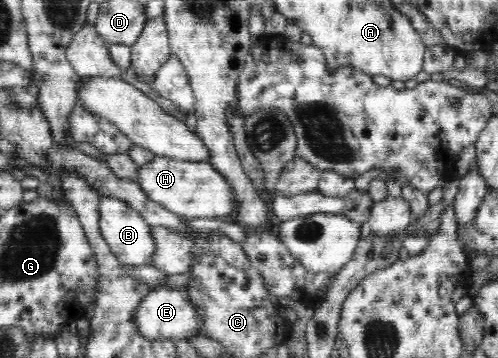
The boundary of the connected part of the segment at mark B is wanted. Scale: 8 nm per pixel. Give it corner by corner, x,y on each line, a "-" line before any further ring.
102,193
98,212
100,212
100,219
98,219
100,232
122,265
139,267
152,262
152,257
156,252
156,243
151,236
148,222
138,211
132,209
125,201

